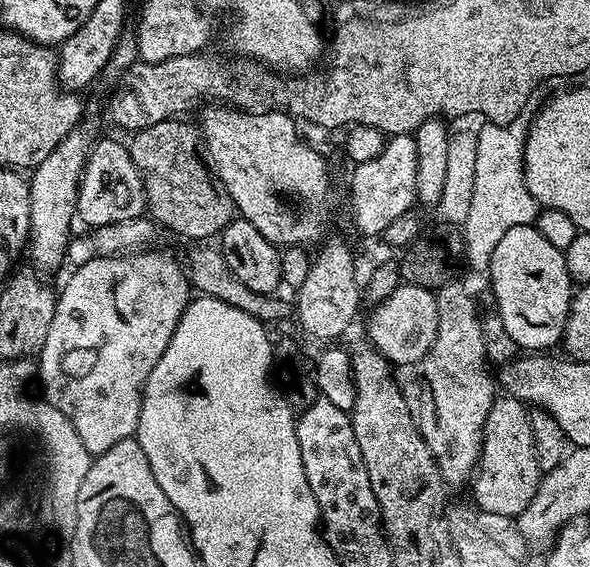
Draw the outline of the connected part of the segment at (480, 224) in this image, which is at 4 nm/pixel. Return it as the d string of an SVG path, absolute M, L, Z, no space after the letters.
M518 115L506 125L485 123L482 126L476 130L475 191L471 191L471 211L467 211L463 232L468 268L485 271L499 239L503 239L511 227L534 224L539 206L531 191L527 191L525 182L525 140L529 121Z

